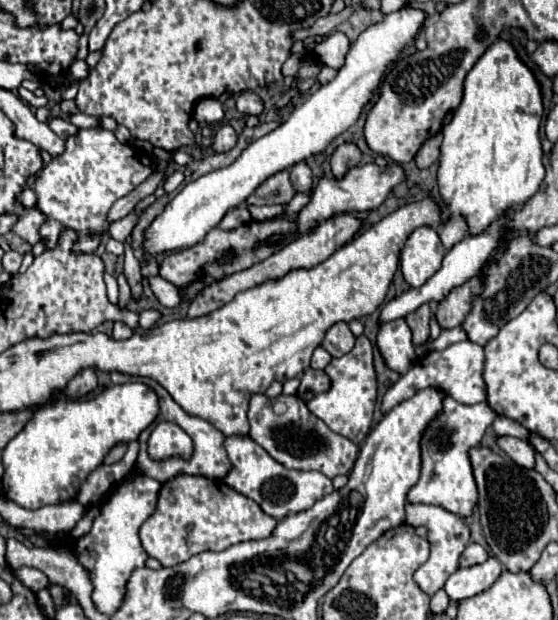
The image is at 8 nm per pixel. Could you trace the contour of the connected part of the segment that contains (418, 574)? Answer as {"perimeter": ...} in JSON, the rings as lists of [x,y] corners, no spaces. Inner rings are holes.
{"perimeter":[[[406,502],[406,524],[408,526],[424,526],[428,530],[428,542],[430,542],[430,558],[414,572],[414,580],[420,586],[420,590],[428,596],[432,596],[436,590],[440,590],[450,574],[458,570],[458,558],[466,544],[470,542],[470,528],[466,520],[458,514],[450,514],[448,510],[440,506],[430,506],[430,504],[412,504]]]}

